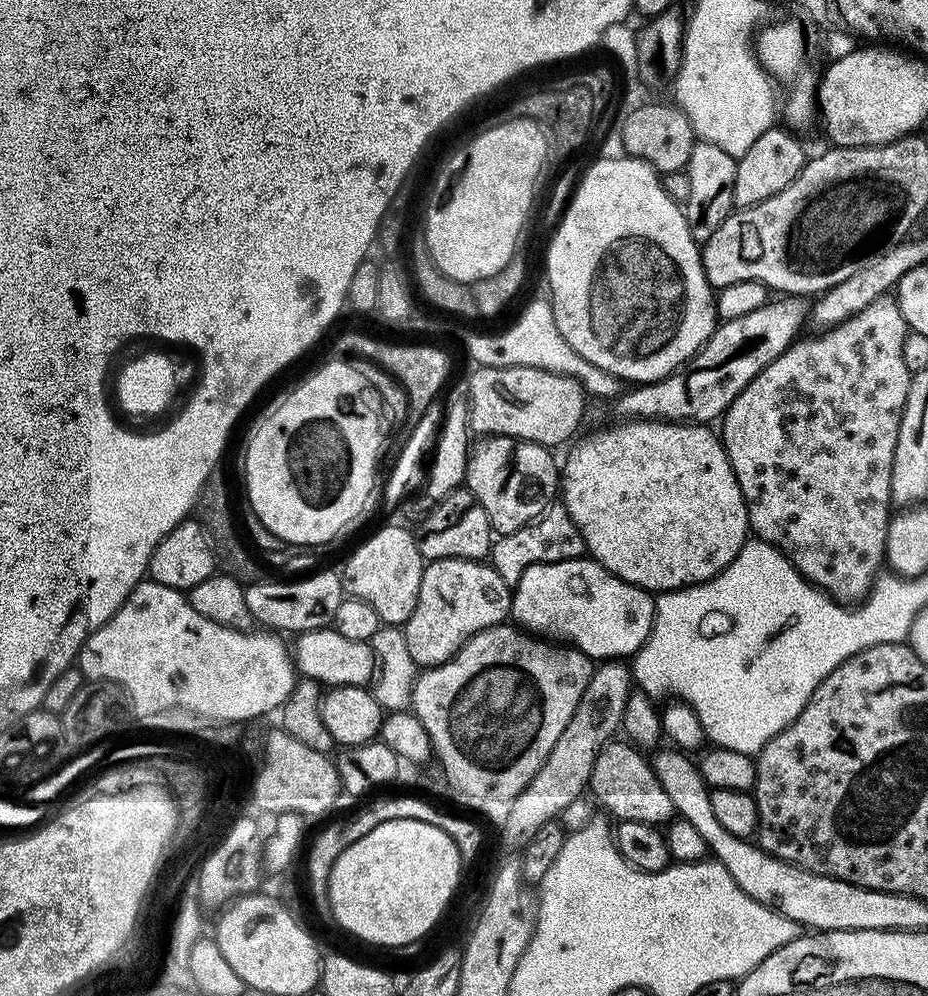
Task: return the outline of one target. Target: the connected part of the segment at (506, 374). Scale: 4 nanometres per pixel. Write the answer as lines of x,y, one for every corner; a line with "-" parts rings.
516,365
505,368
477,367
476,373
468,380
468,408
466,420
473,433
481,437
509,436
517,442
529,440
542,444
545,448
555,449
555,444
564,444
580,428
584,420
585,388
574,377
547,372
534,366

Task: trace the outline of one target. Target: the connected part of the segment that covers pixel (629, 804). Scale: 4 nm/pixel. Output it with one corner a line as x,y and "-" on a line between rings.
616,743
605,744
594,762
590,792
595,803
601,809
604,807
609,812
607,813
609,817
616,816
617,821
629,820
657,826
667,825
677,815
677,810
674,802
670,802
666,790
662,790
645,753
631,743

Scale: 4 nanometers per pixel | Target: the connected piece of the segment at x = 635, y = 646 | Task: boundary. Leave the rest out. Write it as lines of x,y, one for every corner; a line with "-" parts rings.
581,558
553,564
535,564
525,570
512,593
510,616
521,629
537,637
577,648
593,662
607,662
635,657
652,632
656,606
653,597
643,588
636,588
630,582
615,576
613,572
607,572
591,558

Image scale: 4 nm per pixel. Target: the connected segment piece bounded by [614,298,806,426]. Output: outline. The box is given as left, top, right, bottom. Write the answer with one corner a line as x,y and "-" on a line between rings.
776,298
762,305
758,310
752,310
742,318
723,321
713,332
712,337
700,347
700,351
684,365
683,368
672,373
671,376
654,380
651,384
641,384
625,391
615,401
617,417
635,418
638,420
666,420
669,422
691,422
693,424
711,425
711,420
719,421
724,411
746,390
750,383
760,371
774,358
778,358
794,341
801,335
800,327
806,324
806,304
800,298

